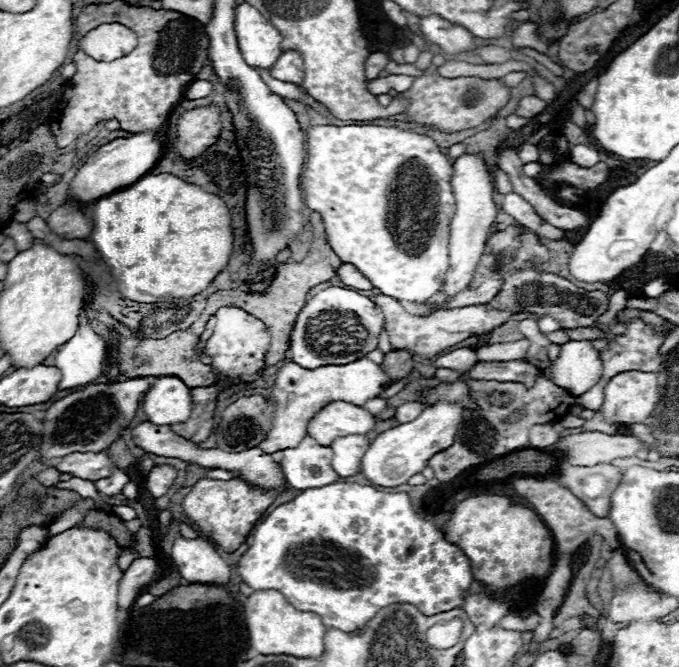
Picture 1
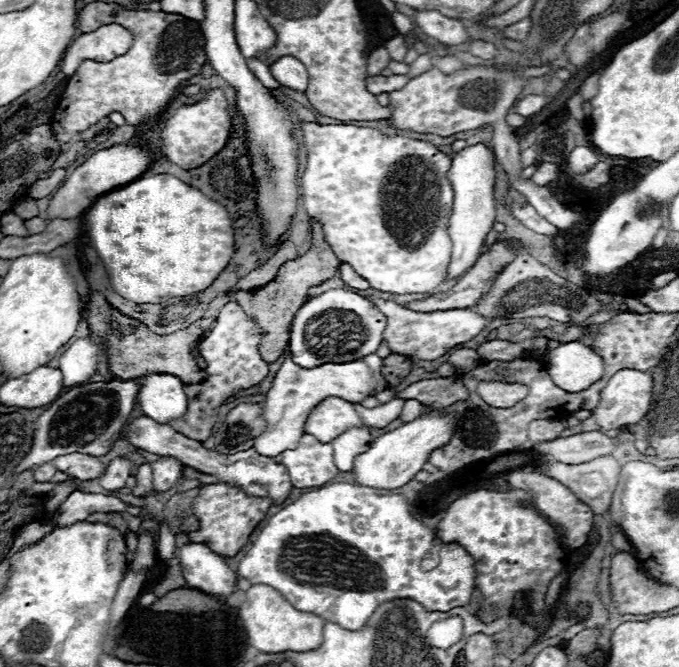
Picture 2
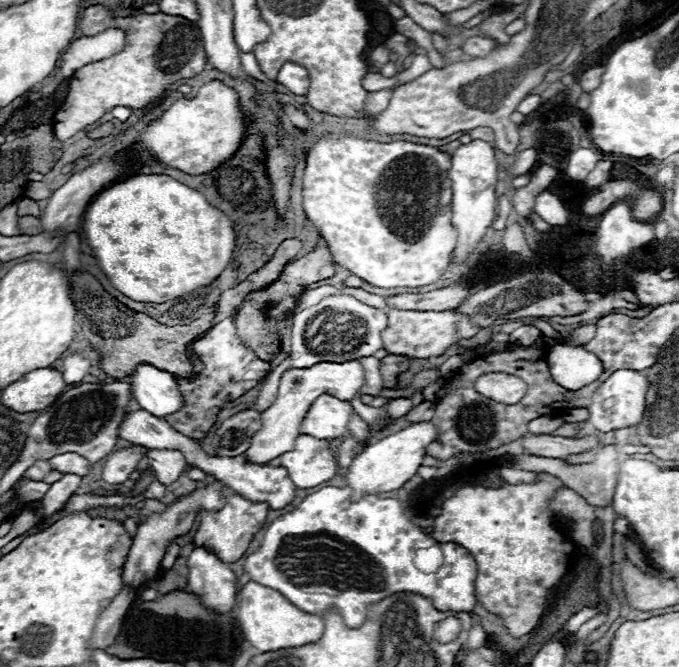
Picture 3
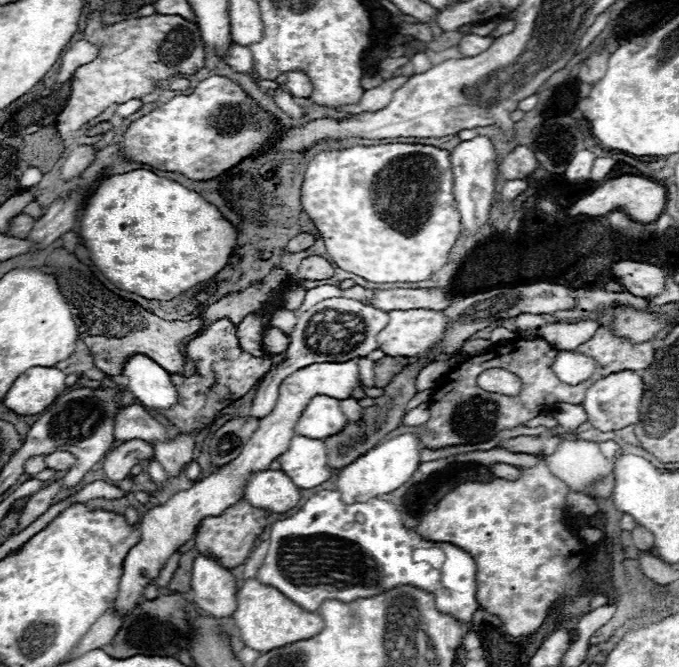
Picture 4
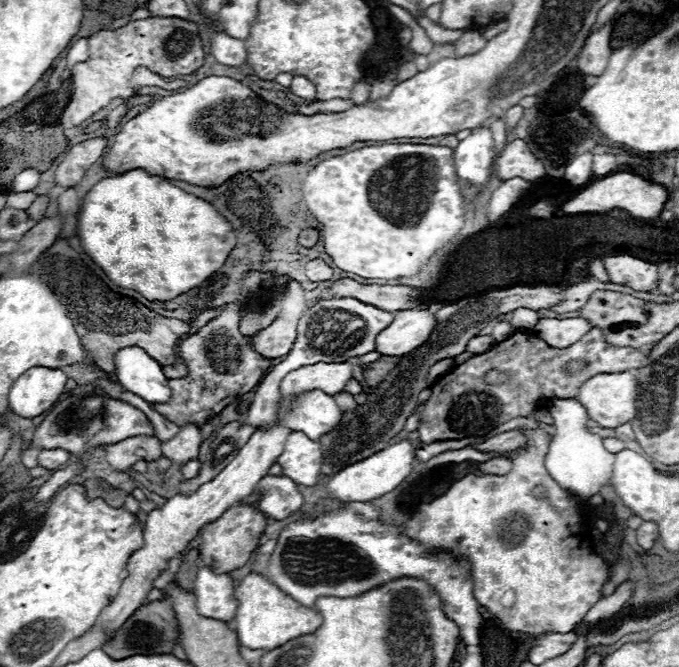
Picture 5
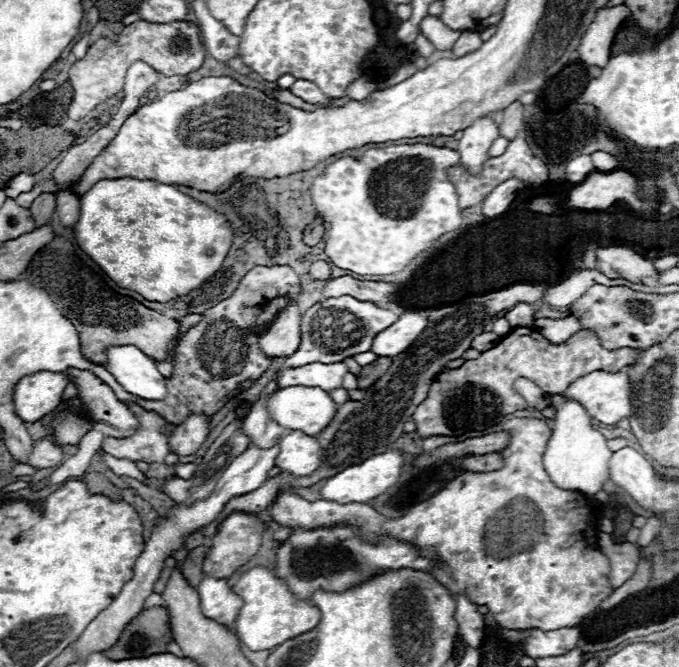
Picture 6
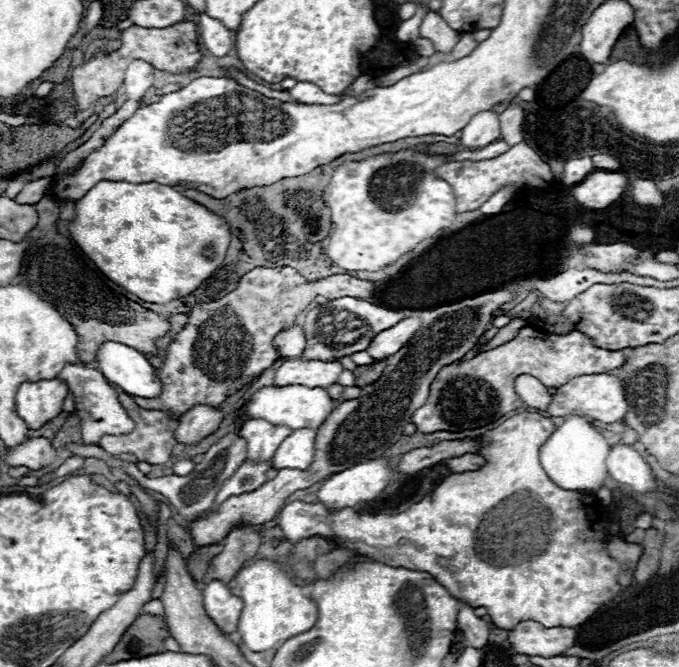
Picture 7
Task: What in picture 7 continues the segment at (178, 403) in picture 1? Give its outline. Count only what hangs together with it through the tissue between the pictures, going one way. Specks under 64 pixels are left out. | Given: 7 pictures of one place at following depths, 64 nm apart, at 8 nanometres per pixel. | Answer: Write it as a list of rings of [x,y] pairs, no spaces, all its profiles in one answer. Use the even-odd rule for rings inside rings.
[[[102,342],[96,352],[98,370],[130,396],[158,396],[160,382],[148,358],[120,342]]]

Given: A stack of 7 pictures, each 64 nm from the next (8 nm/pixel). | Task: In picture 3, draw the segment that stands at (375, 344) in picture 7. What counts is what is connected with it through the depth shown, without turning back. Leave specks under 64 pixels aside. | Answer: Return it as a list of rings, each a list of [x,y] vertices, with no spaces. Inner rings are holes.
[[[386,310],[388,326],[382,330],[382,348],[388,354],[410,356],[410,358],[430,358],[444,354],[452,344],[462,338],[472,338],[480,328],[468,324],[468,316],[454,314],[450,310],[444,312],[420,312],[420,310]]]

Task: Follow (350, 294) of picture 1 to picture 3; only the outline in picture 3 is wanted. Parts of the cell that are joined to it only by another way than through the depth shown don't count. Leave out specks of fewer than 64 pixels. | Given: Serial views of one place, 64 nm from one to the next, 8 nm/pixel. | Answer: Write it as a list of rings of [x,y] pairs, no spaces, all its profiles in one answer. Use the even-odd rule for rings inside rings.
[[[328,296],[320,300],[316,306],[296,314],[292,326],[290,354],[278,368],[274,368],[264,378],[260,394],[254,402],[254,410],[264,412],[274,402],[276,390],[270,388],[278,388],[278,380],[288,368],[308,368],[318,362],[340,362],[340,360],[358,360],[362,356],[372,356],[376,350],[382,348],[380,332],[386,328],[386,324],[388,316],[382,310],[362,304],[352,296]]]

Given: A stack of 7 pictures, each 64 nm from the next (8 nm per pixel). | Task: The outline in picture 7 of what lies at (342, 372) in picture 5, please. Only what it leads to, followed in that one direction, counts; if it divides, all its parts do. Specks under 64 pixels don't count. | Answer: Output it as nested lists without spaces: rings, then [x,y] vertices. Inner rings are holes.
[[[284,360],[282,366],[276,370],[274,384],[286,386],[286,384],[304,384],[308,388],[326,388],[334,382],[338,382],[338,374],[344,368],[340,362],[322,362],[322,360]]]

